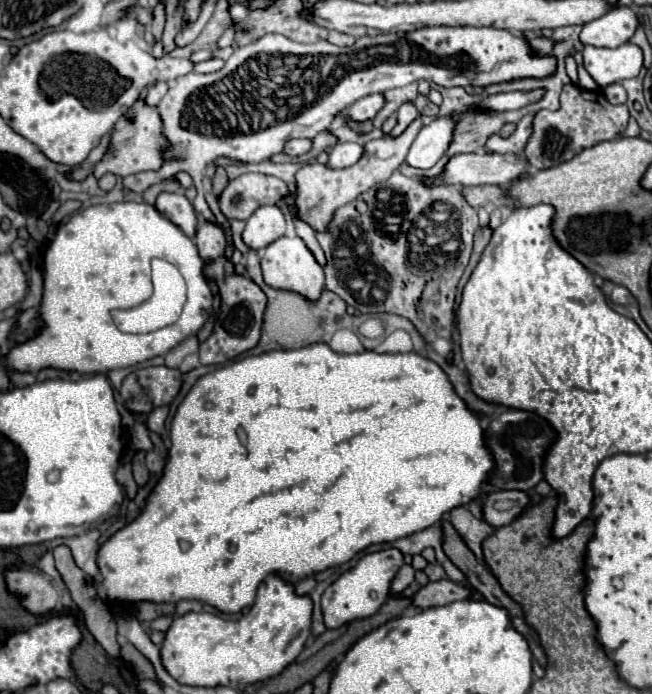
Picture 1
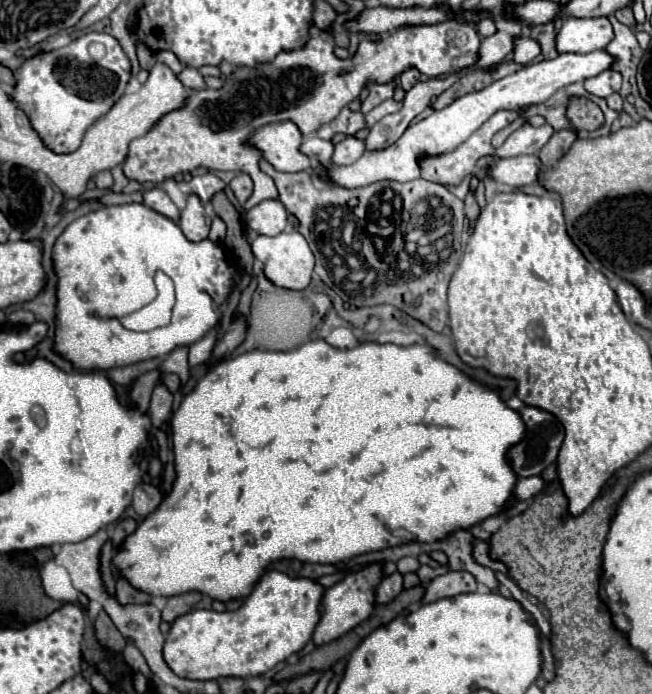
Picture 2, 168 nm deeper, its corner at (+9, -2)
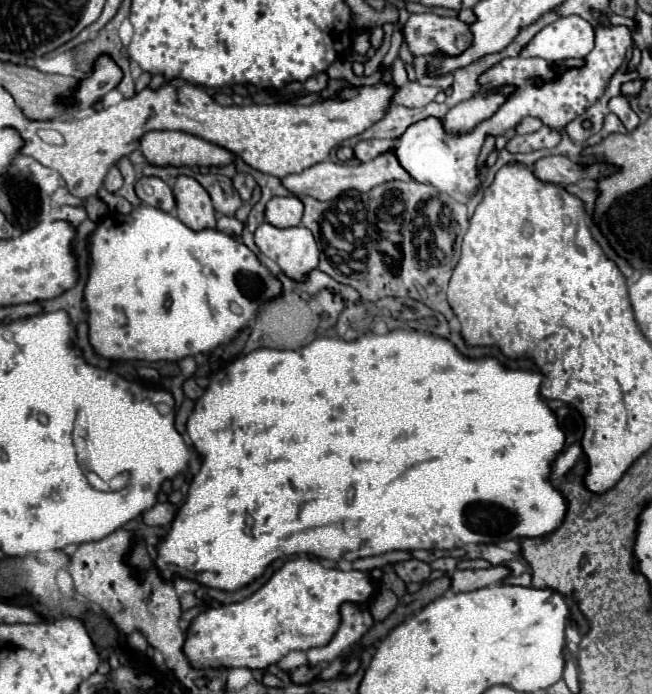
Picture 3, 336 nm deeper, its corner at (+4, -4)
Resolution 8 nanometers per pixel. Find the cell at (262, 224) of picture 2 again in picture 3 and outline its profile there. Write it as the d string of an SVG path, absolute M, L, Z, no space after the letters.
M275 196L267 202L265 218L279 228L299 226L303 216L303 202L297 196Z

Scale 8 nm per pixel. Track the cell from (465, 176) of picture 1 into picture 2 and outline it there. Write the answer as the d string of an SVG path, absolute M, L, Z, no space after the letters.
M514 156L514 158L494 158L490 162L490 178L496 182L520 188L536 182L540 160L536 156Z

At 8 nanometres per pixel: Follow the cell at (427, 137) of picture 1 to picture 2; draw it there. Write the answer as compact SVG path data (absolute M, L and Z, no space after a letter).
M596 50L588 54L560 54L554 60L544 60L544 62L526 66L498 82L492 82L480 92L470 92L454 100L450 106L432 112L428 118L412 124L402 134L402 138L398 138L392 146L378 152L366 152L360 160L356 160L350 166L328 166L328 180L346 188L360 188L378 180L396 180L396 182L416 180L420 178L418 160L422 156L442 156L446 152L454 152L454 148L458 148L464 140L468 140L468 136L474 130L478 130L496 112L506 108L526 108L532 104L542 104L556 90L574 82L594 78L610 70L614 62L616 62L614 56L610 56L606 50Z

